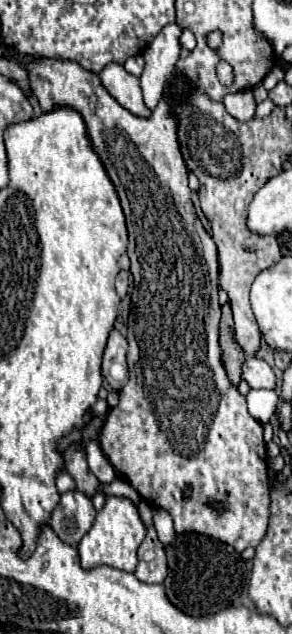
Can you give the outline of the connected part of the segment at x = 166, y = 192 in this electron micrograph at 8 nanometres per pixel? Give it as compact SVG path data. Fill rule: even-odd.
M33 57L31 61L25 63L25 69L29 73L29 85L33 95L37 97L39 105L43 111L53 109L55 105L67 105L77 109L87 125L87 133L89 139L95 147L95 151L99 153L107 175L111 177L117 195L121 199L123 205L123 213L127 219L127 229L129 229L129 247L127 247L127 255L131 259L131 275L135 281L135 289L131 293L131 315L129 315L129 333L127 333L127 341L129 341L129 353L127 353L127 361L129 361L129 383L127 387L123 387L119 391L119 405L113 407L107 413L101 437L99 437L99 445L103 455L109 459L109 463L115 467L115 471L119 475L125 475L129 485L137 489L137 493L151 501L153 505L165 509L173 521L175 521L175 531L195 531L195 533L203 533L209 535L213 539L219 539L223 543L229 543L237 553L241 553L247 547L257 547L257 543L265 537L267 525L269 525L269 477L267 477L267 449L265 449L265 441L263 441L263 427L261 423L257 423L249 413L247 413L247 403L245 397L239 393L237 387L233 387L229 383L227 371L221 363L221 345L219 345L219 317L221 317L221 307L217 301L217 291L219 291L219 265L217 265L217 247L211 239L211 235L203 229L203 225L199 225L197 213L193 209L191 203L191 191L187 187L187 167L183 163L181 151L179 151L179 143L177 143L177 119L171 117L169 113L169 89L165 88L163 99L159 101L159 105L155 107L153 115L149 119L141 119L131 115L129 111L125 111L101 85L101 79L83 69L79 63L73 63L69 59L45 59L45 57ZM213 503L223 503L225 509L217 511L213 507Z

